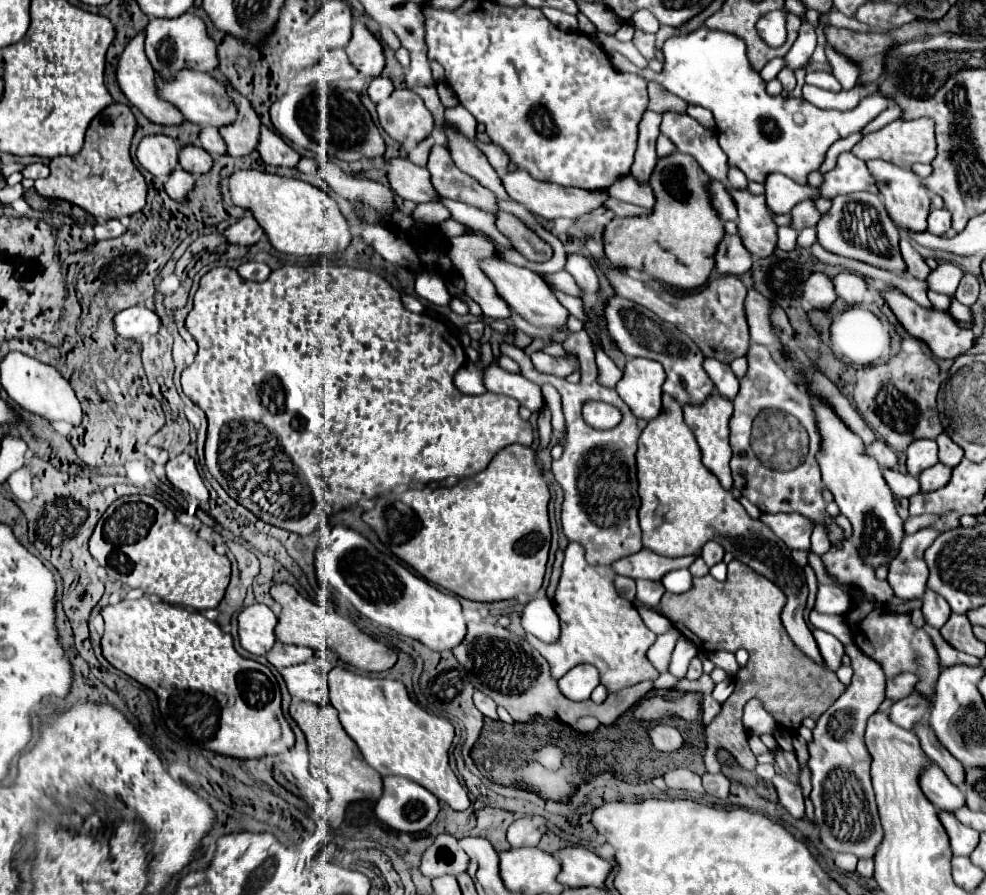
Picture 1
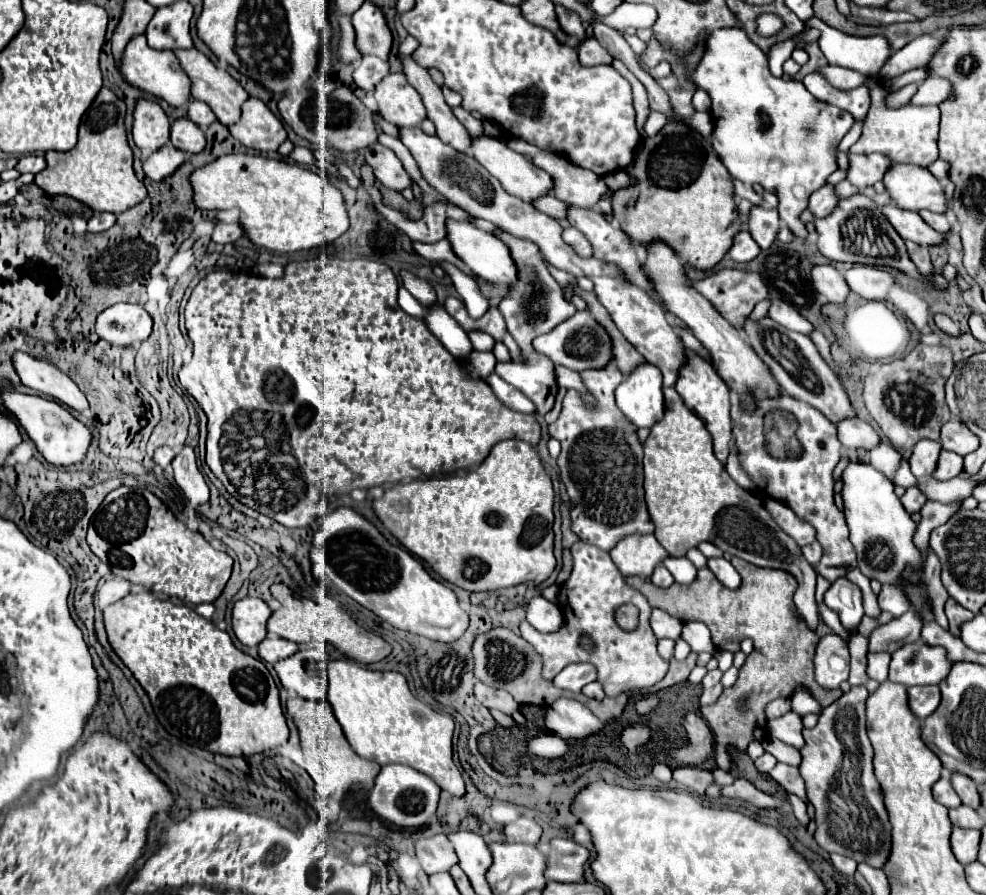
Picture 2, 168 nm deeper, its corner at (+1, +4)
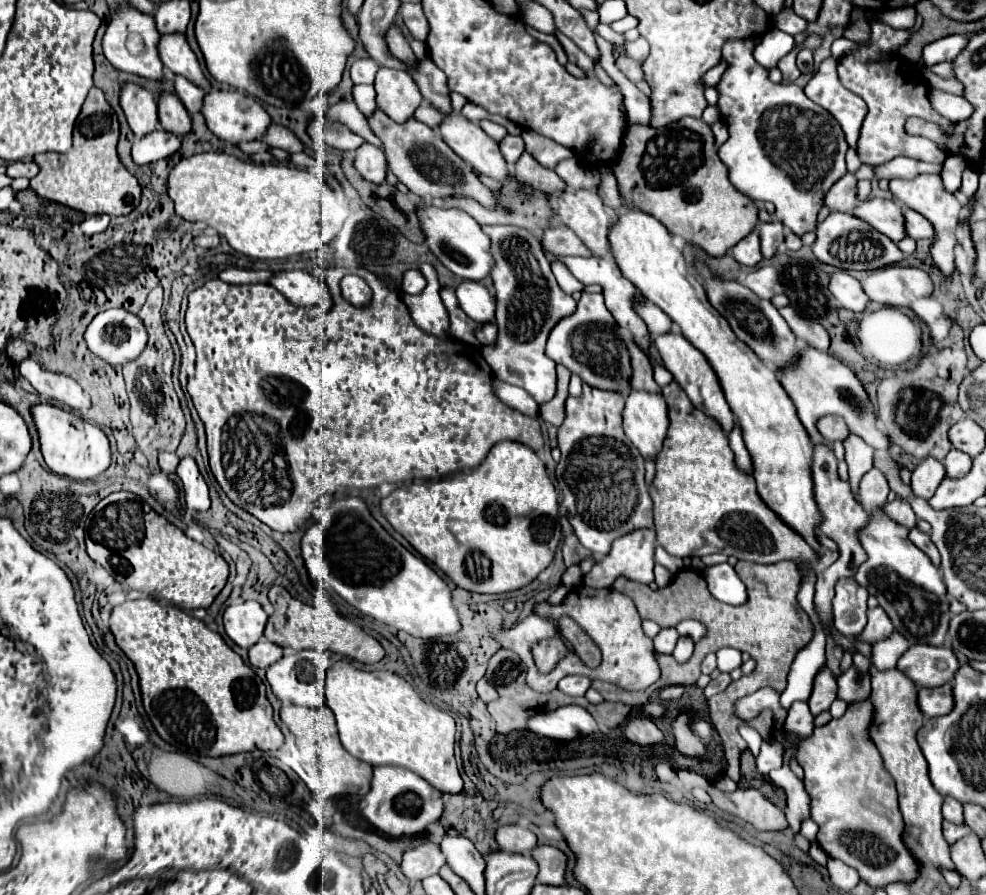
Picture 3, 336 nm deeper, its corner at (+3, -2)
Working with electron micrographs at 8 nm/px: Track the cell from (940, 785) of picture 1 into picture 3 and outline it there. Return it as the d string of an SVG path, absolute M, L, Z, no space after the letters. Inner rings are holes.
M944 797L942 815L944 815L946 821L962 823L962 821L964 821L964 817L962 817L962 803L958 803L954 797Z

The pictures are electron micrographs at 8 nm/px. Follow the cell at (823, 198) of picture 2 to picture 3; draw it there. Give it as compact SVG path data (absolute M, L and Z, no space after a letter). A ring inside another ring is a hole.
M846 173L838 179L824 197L824 207L830 211L852 211L856 203L856 177Z

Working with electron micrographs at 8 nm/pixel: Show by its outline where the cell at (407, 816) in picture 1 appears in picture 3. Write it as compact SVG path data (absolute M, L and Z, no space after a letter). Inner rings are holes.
M380 765L374 769L372 787L362 799L362 813L382 833L392 837L422 833L432 821L442 815L442 793L424 781L420 775L394 765Z

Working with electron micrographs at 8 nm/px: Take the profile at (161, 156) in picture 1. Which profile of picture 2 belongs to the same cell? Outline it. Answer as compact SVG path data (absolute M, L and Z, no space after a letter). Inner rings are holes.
M140 97L134 107L134 125L132 137L142 151L160 149L170 137L170 119L158 105L158 101Z

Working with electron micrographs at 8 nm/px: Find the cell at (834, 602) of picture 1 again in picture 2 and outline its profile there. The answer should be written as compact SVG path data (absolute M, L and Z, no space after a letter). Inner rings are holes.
M846 577L836 579L830 585L830 589L826 591L824 603L840 617L840 623L844 625L848 635L852 635L858 629L858 625L864 617L864 613L862 613L862 593L860 593L858 585L854 585Z

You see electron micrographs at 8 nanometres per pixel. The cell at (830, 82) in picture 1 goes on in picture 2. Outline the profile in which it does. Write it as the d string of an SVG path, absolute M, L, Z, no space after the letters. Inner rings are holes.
M822 67L822 75L838 89L854 89L860 85L868 85L870 89L871 105L864 119L862 135L860 139L850 147L850 153L860 153L860 155L870 155L870 153L882 153L888 155L896 163L914 163L914 165L924 165L928 167L932 161L938 159L938 121L940 121L940 109L934 105L902 105L898 109L890 109L886 105L886 95L888 91L880 81L874 81L868 75L856 73L852 69L844 67Z

